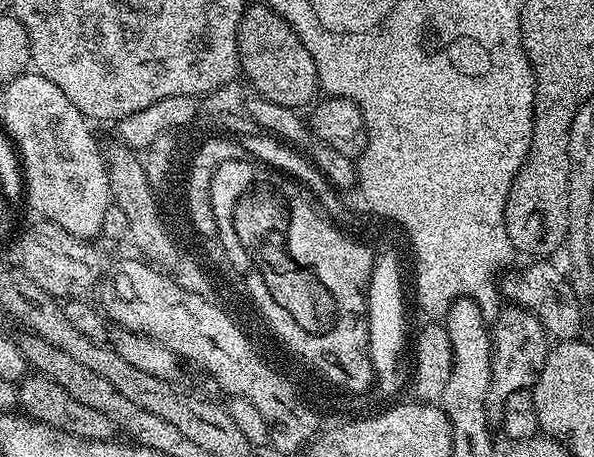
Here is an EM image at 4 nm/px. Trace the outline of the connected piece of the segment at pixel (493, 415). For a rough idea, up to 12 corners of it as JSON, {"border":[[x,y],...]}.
{"border":[[506,306],[490,334],[486,418],[501,425],[516,390],[533,389],[546,361],[546,329]]}

